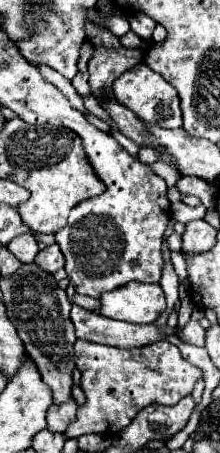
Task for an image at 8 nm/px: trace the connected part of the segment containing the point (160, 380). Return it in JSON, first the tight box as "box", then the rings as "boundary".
{"box":[65,339,201,437],"boundary":[[[77,339],[74,344],[74,361],[81,371],[81,389],[85,391],[85,405],[77,409],[77,419],[67,427],[65,437],[81,437],[85,433],[115,435],[127,427],[135,415],[151,405],[175,405],[191,395],[201,369],[185,361],[179,349],[169,341],[159,341],[141,349],[117,349],[107,345]]]}

